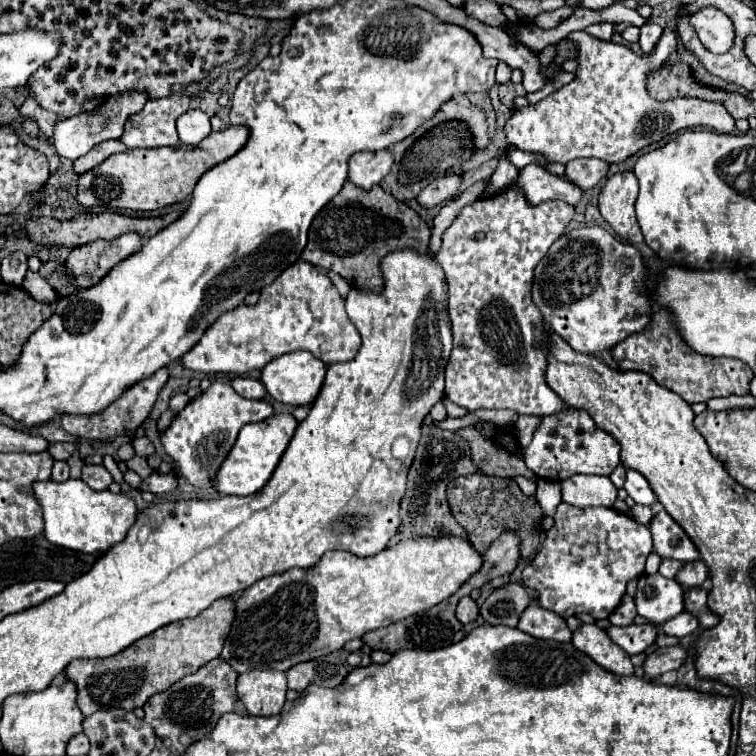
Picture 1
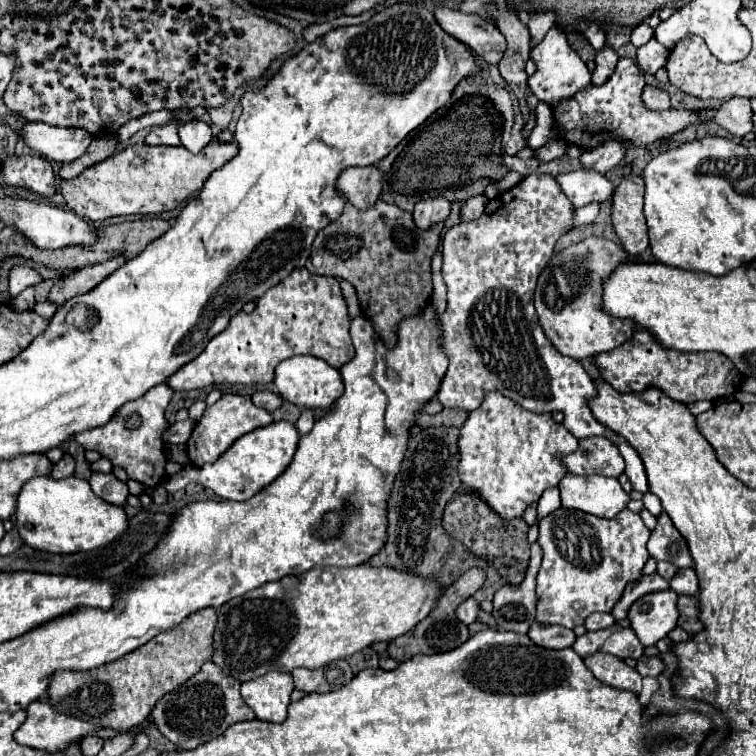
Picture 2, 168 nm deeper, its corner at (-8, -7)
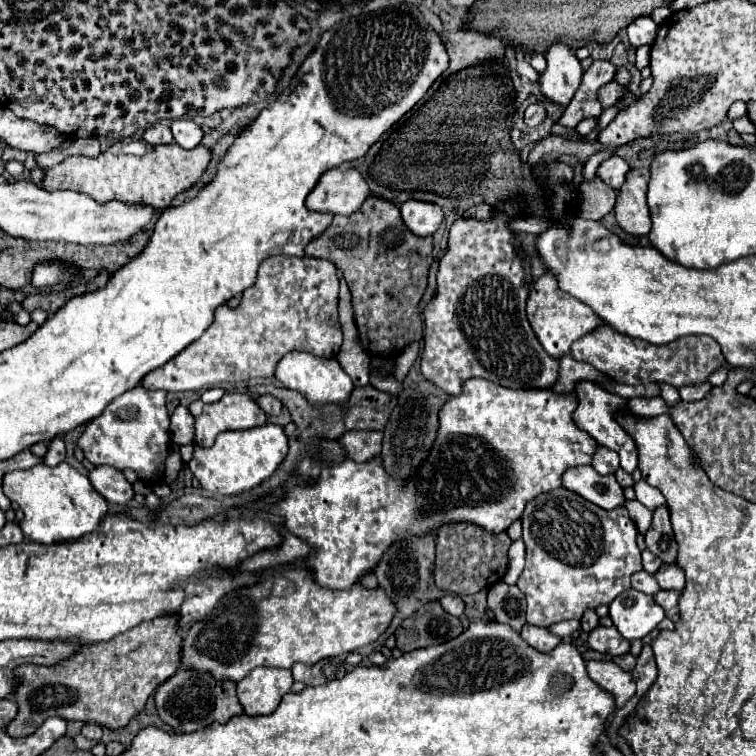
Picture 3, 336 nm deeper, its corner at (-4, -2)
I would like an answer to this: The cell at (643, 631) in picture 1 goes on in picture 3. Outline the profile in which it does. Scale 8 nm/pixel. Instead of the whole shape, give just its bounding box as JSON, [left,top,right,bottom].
[580,626,630,656]

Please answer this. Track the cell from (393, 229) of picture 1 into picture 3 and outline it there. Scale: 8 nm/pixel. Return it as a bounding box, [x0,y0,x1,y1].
[306,196,434,360]

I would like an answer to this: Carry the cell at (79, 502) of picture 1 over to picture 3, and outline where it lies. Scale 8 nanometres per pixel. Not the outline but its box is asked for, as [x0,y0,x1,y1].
[2,462,108,544]

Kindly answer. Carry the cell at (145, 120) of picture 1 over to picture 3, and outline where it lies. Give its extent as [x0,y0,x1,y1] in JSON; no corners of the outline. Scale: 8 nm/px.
[142,124,172,146]

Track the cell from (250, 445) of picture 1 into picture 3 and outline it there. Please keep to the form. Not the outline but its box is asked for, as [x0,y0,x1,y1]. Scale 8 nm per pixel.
[188,422,288,496]

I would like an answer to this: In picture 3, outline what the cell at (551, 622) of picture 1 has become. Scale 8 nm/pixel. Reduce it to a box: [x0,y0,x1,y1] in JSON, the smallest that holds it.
[522,624,560,652]

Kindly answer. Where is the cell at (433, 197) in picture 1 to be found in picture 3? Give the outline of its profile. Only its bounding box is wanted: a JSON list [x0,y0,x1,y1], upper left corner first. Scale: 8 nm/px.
[400,200,444,238]

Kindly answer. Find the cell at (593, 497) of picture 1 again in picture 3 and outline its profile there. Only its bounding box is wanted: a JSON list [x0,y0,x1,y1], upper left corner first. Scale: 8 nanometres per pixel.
[562,466,626,510]

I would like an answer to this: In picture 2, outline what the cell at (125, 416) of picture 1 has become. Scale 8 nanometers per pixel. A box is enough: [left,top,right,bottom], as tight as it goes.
[74,383,172,487]

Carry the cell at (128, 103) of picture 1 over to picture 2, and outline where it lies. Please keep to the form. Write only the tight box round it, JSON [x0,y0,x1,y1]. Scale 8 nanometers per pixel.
[22,123,92,163]

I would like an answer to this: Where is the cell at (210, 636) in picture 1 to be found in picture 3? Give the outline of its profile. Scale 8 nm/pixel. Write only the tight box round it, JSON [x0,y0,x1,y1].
[6,616,182,738]

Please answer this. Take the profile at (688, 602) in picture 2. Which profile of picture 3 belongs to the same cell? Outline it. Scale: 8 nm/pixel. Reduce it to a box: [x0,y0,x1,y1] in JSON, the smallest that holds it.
[654,590,680,622]

